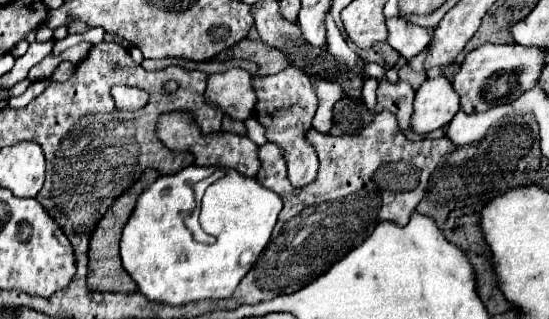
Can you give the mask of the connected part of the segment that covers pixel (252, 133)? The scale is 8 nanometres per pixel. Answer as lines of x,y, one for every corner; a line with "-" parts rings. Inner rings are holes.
255,118
245,120
245,128
247,128
247,136
249,136
257,146
263,146
263,144
267,142
267,138
265,138
265,130
263,130
263,126
261,126

